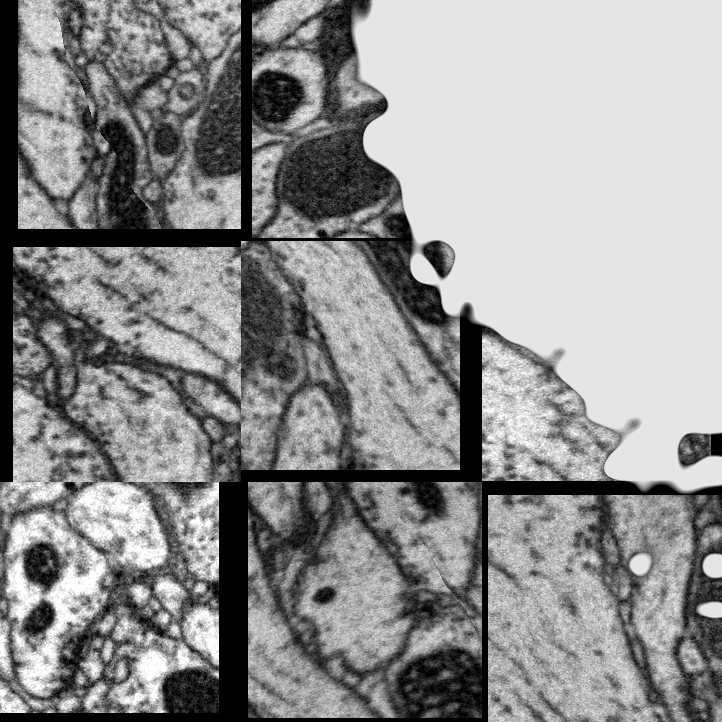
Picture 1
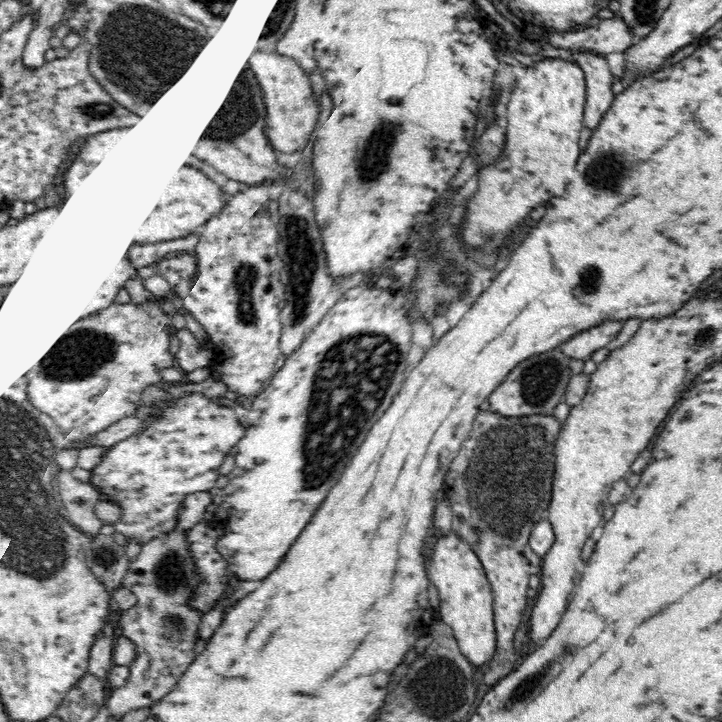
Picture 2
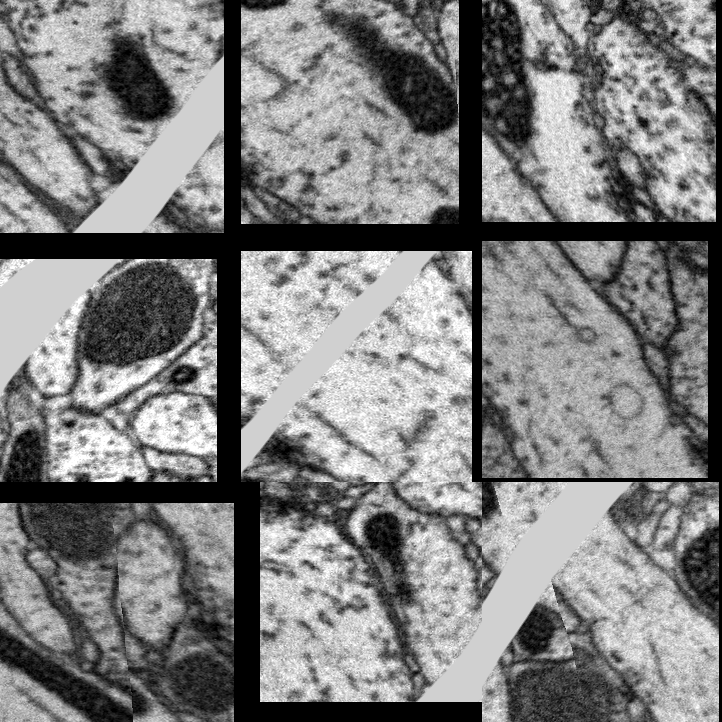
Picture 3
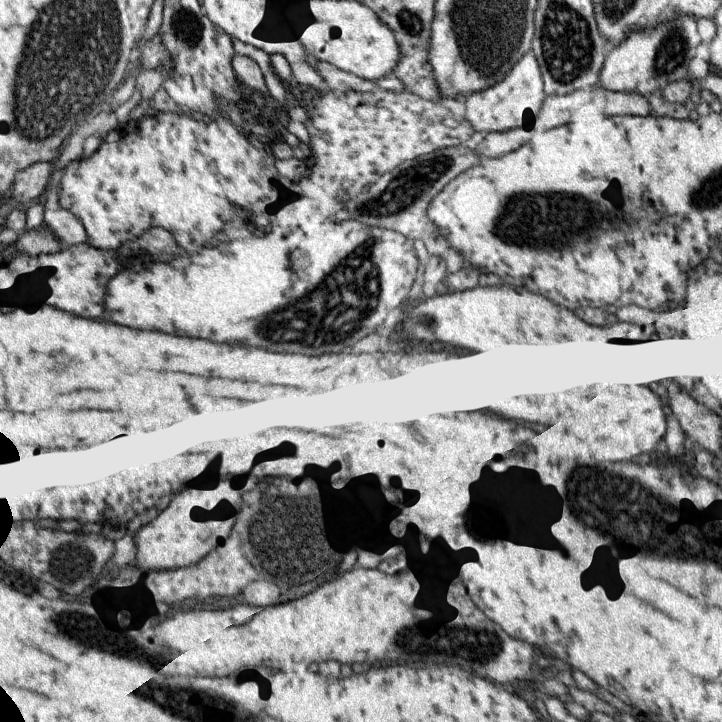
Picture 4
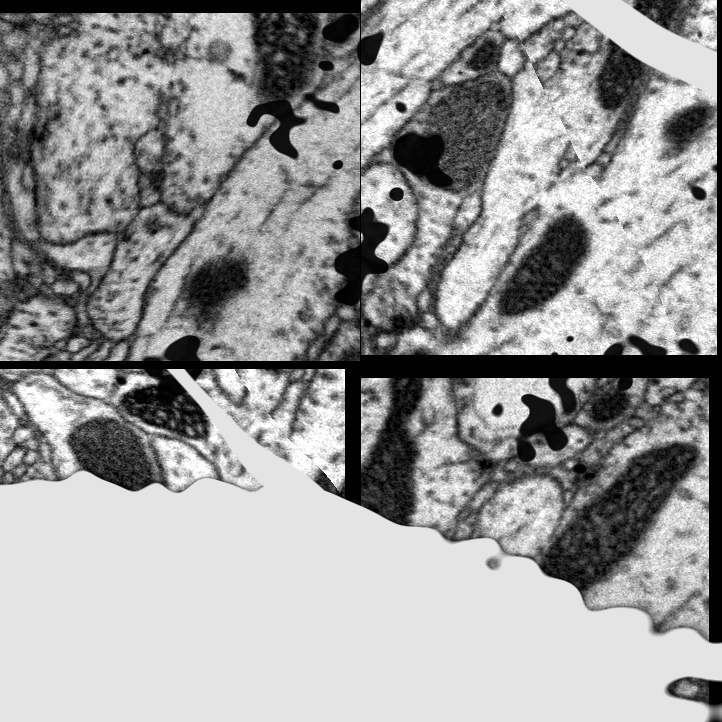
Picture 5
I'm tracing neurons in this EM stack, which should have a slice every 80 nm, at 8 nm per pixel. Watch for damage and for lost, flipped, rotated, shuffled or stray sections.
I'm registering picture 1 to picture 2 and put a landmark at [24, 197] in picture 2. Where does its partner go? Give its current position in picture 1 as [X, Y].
[210, 574]

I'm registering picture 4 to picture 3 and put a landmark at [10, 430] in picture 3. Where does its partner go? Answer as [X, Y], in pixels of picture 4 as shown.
[458, 168]

